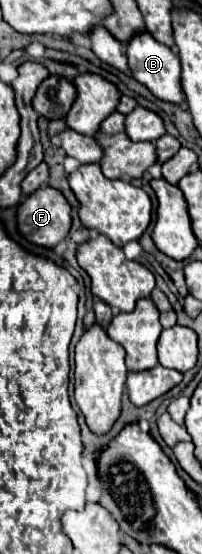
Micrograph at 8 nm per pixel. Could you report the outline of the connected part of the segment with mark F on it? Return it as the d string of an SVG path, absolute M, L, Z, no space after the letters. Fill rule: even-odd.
M44 185L26 195L18 209L20 233L36 245L56 247L70 231L72 205L62 191Z

